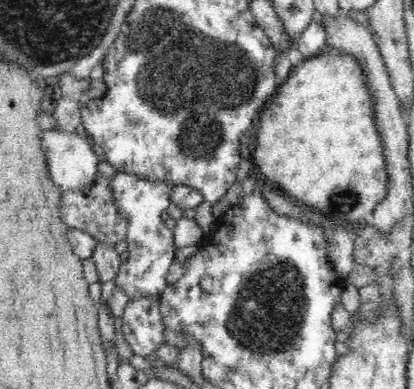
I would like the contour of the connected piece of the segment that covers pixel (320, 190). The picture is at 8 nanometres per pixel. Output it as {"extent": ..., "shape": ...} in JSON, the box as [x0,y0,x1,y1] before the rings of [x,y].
{"extent":[251,49,388,224],"shape":[[[334,49],[328,53],[320,53],[306,58],[301,65],[293,67],[290,77],[279,86],[276,95],[260,113],[260,125],[256,132],[257,139],[251,148],[251,162],[254,166],[252,175],[257,175],[260,179],[271,182],[271,184],[278,187],[282,194],[296,200],[298,205],[308,205],[308,207],[312,207],[316,211],[322,211],[332,221],[343,224],[362,221],[364,216],[374,213],[376,206],[388,194],[388,171],[386,171],[383,141],[374,116],[375,101],[373,100],[368,80],[363,74],[363,67],[357,62],[354,55]]]}

